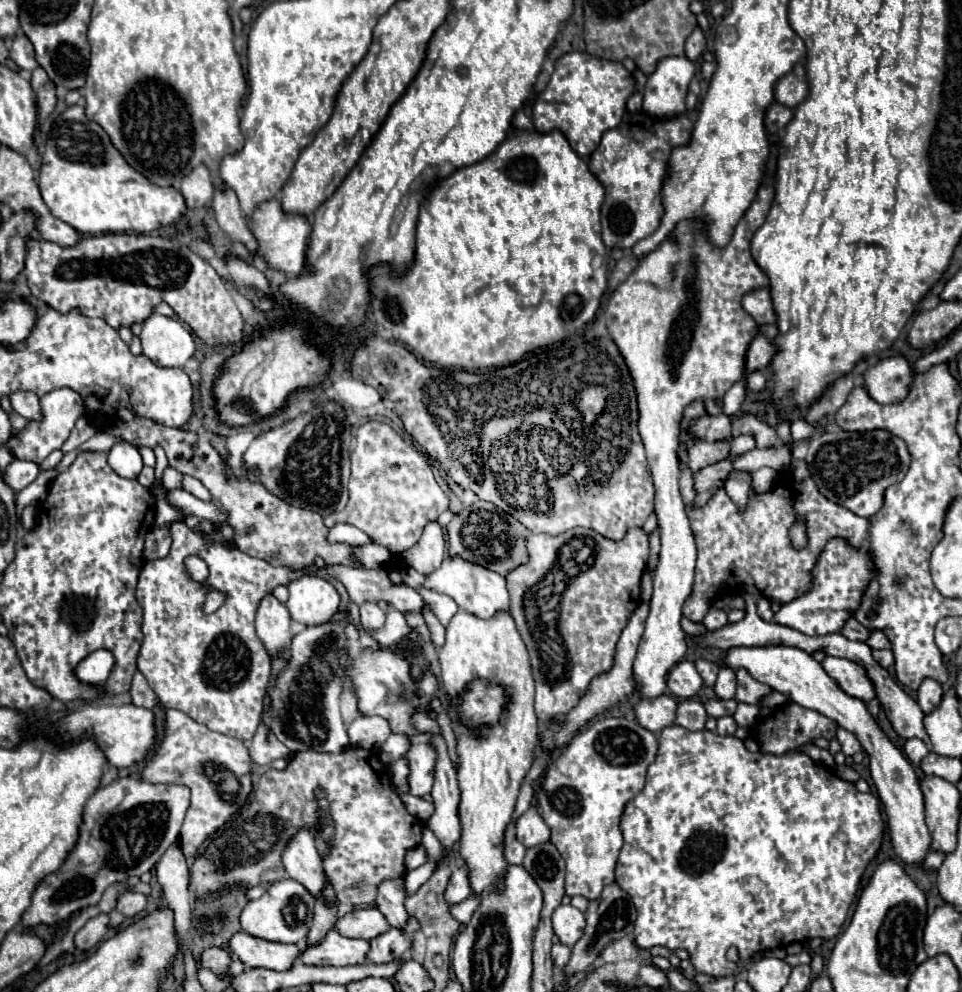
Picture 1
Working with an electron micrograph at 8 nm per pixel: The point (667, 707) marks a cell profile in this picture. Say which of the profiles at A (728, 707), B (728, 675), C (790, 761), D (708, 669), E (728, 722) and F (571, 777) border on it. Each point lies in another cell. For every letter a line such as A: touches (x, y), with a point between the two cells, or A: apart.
A: apart
B: apart
C: touches (665, 727)
D: apart
E: apart
F: touches (643, 726)

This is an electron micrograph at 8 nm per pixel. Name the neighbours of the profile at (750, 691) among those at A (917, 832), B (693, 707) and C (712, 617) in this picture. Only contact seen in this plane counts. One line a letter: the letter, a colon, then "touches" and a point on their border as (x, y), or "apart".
A: touches (754, 677)
B: apart
C: apart

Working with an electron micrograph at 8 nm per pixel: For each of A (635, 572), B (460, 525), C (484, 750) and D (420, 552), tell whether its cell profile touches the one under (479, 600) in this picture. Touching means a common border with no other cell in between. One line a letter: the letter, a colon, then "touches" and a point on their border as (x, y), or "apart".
A: touches (508, 593)
B: touches (477, 563)
C: touches (482, 617)
D: touches (439, 566)

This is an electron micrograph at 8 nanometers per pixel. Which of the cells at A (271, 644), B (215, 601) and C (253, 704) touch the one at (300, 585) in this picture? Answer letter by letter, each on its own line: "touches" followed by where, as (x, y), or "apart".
A: touches (288, 611)
B: apart
C: touches (303, 575)

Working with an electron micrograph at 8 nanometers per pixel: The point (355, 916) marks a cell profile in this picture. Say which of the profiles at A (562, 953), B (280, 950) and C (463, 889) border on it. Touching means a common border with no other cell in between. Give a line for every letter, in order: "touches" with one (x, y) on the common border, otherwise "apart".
A: apart
B: apart
C: apart

